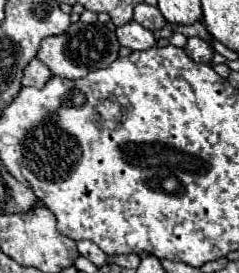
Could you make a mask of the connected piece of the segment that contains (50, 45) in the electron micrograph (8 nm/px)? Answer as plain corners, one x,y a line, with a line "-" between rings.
76,22
70,26
68,32
44,38
40,42
40,50
38,50
36,58
40,62
44,62
52,74
74,80
74,78
86,76
90,70
106,68
110,62
114,62
118,58
118,48
120,48
120,44
118,44
114,32
108,30
104,24

